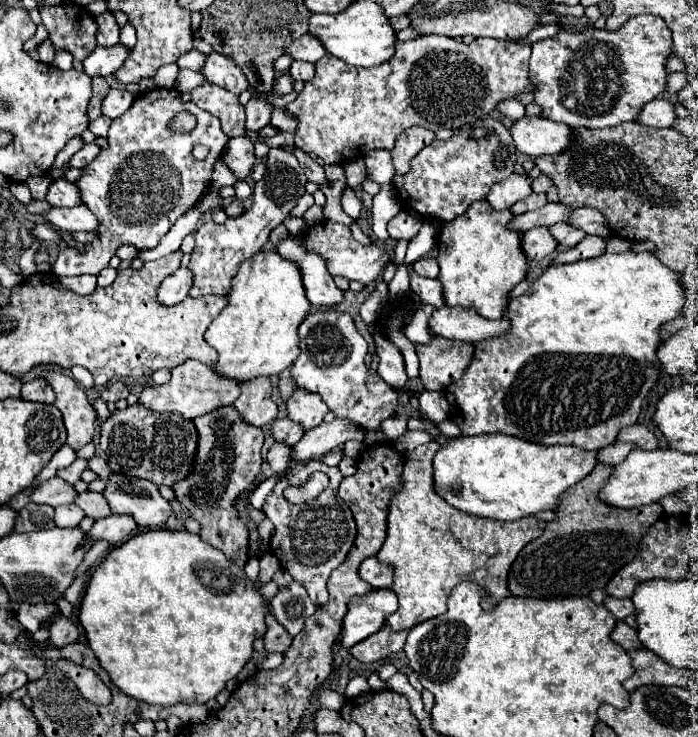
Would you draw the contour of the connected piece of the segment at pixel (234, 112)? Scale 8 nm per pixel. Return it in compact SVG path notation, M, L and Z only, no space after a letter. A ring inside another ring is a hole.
M206 83L195 87L190 92L190 96L198 108L214 114L222 122L222 128L230 138L244 136L248 132L246 130L246 108L240 104L238 96L232 94L230 90Z

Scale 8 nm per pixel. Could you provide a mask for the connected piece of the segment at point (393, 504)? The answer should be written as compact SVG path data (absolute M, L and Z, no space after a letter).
M432 440L406 456L402 472L404 486L394 500L390 500L388 536L378 552L378 558L396 568L392 590L398 594L400 606L386 618L386 624L394 630L414 628L424 620L444 614L450 590L458 584L456 580L466 576L474 578L490 592L490 598L484 600L486 610L490 610L500 598L510 594L508 572L520 550L530 540L536 540L546 528L546 522L534 516L502 522L474 516L450 506L434 490L432 458L438 450L440 444Z

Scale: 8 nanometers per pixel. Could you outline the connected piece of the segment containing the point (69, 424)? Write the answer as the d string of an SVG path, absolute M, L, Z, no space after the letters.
M48 372L46 380L56 392L56 408L62 412L64 426L68 430L68 444L74 450L80 450L94 438L96 412L88 402L84 388L70 376L64 376L60 372Z

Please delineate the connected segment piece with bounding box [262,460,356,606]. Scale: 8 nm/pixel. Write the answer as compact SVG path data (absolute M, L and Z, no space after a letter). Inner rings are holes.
M310 460L310 462L292 462L292 466L286 470L286 474L278 480L278 484L274 486L274 490L268 494L266 502L264 502L264 514L272 520L272 524L276 526L276 532L270 540L270 552L274 556L278 556L280 564L292 574L292 578L296 582L300 582L310 600L316 606L324 606L328 602L328 590L326 590L326 582L332 574L334 568L338 568L354 540L356 540L356 522L354 522L354 514L350 512L348 504L344 500L338 498L338 484L342 480L342 474L338 468L332 468L320 460ZM312 470L322 470L330 476L330 486L312 502L304 502L304 504L290 504L282 492L288 484L302 484L306 482L306 478L310 476Z

